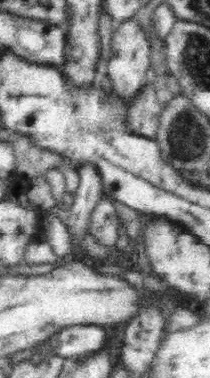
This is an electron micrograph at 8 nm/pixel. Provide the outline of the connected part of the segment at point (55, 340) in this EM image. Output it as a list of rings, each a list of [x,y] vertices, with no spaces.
[[[67,325],[49,340],[49,353],[61,359],[87,356],[105,343],[106,328],[95,325]]]

